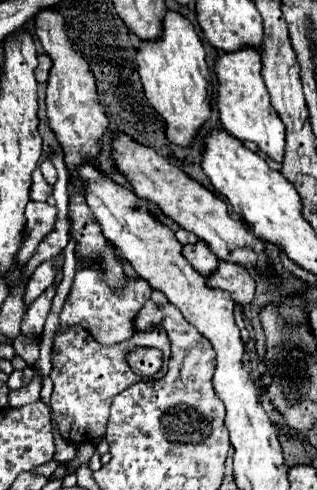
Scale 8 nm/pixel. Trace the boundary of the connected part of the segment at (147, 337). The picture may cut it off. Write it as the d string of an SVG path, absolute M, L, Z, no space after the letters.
M69 328L63 334L57 336L53 350L61 352L53 360L53 370L51 370L51 380L53 392L51 394L51 408L53 408L53 418L57 422L57 430L63 440L71 440L73 444L83 444L95 440L95 436L103 436L109 420L109 404L111 400L129 388L131 384L139 382L141 378L131 372L127 366L126 356L129 350L137 347L152 347L163 352L164 362L161 372L153 376L154 380L159 380L165 376L168 370L168 360L171 354L171 342L167 340L167 332L161 328L153 328L147 332L138 332L129 340L105 348L101 346L87 330L83 328Z

